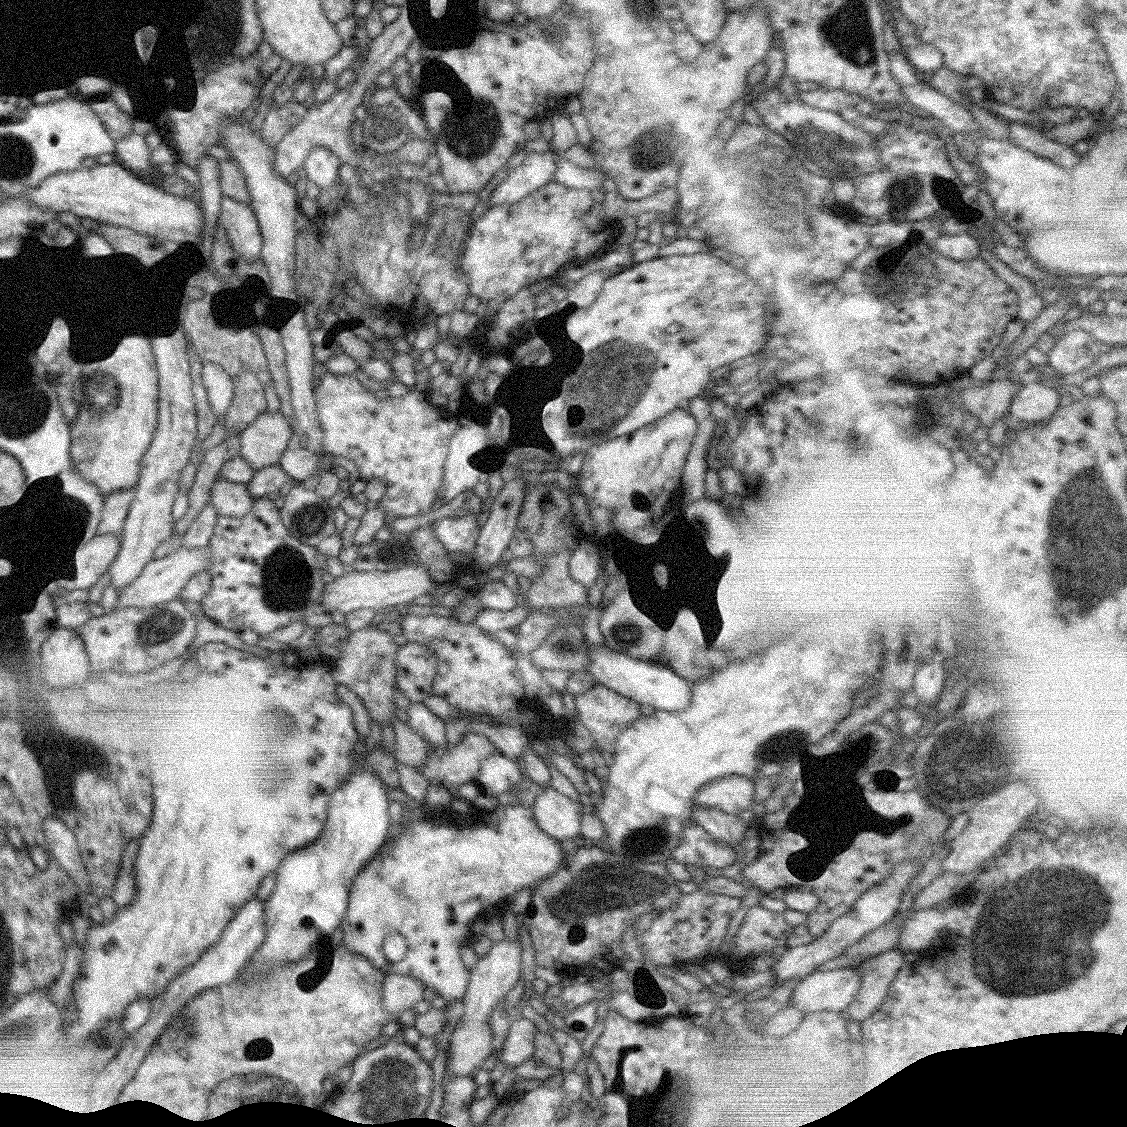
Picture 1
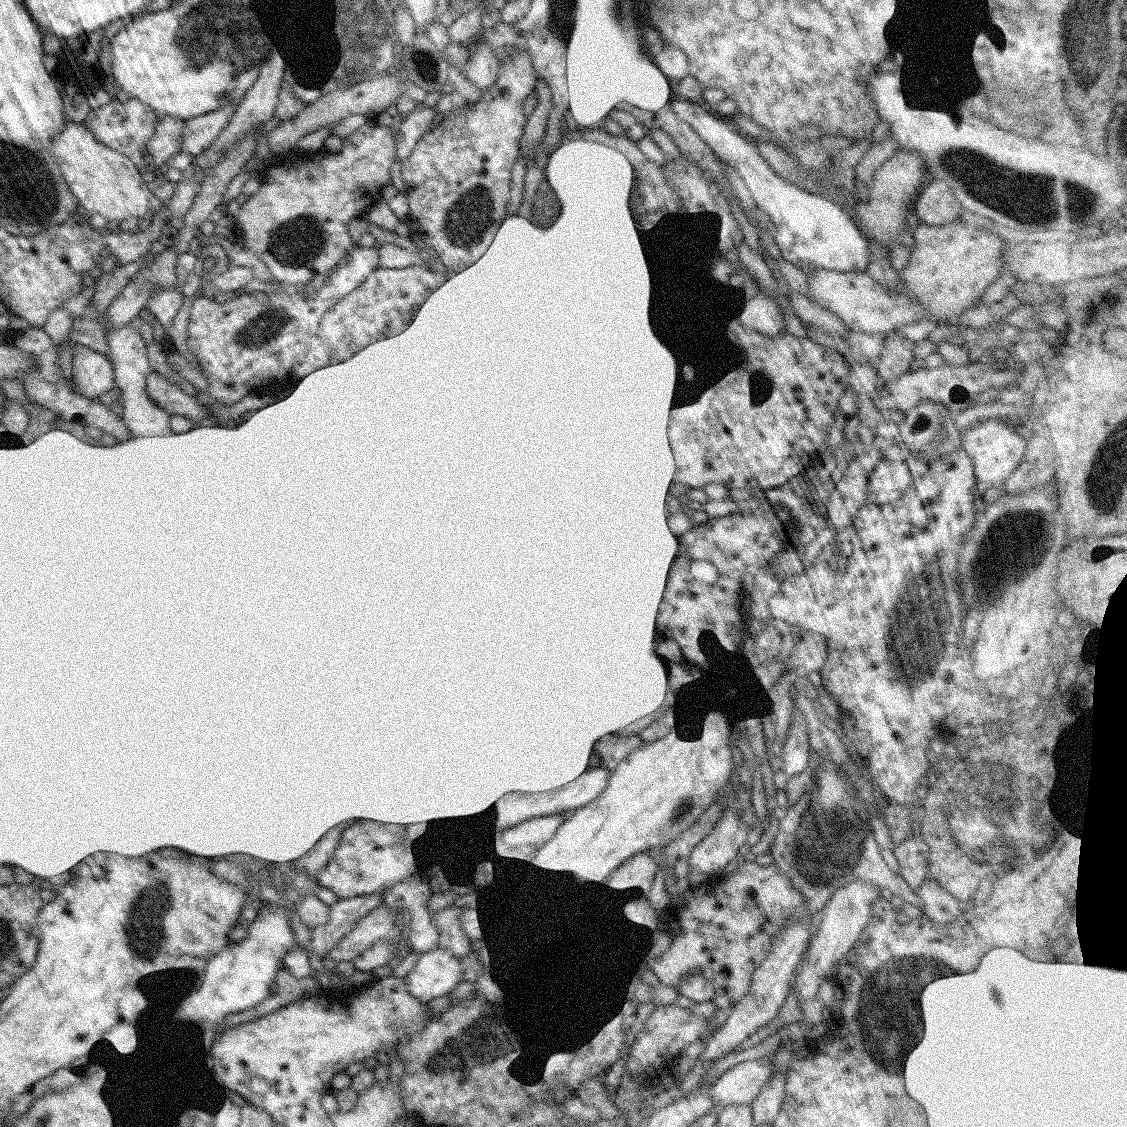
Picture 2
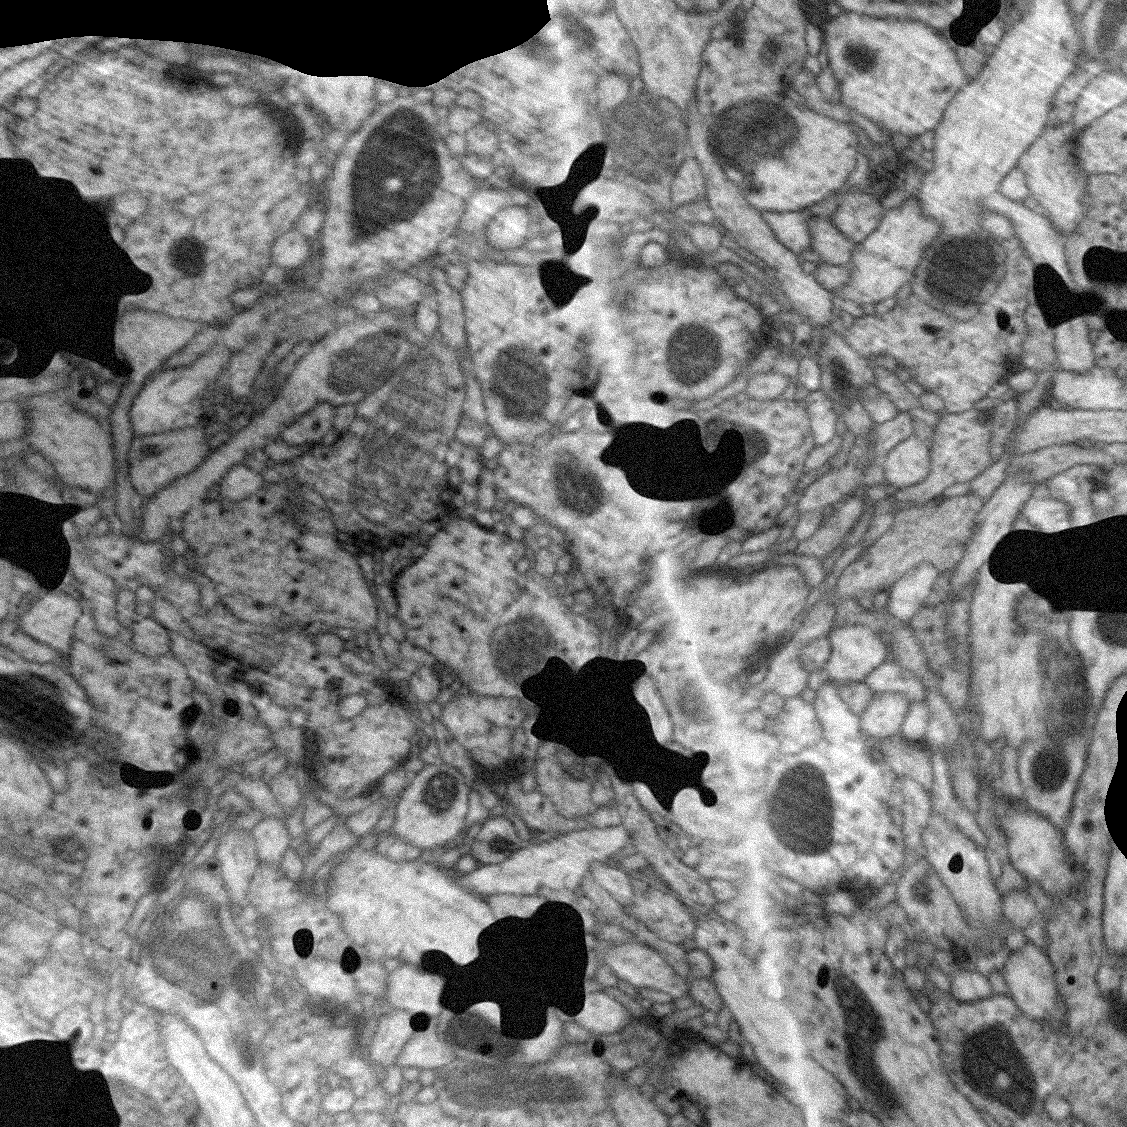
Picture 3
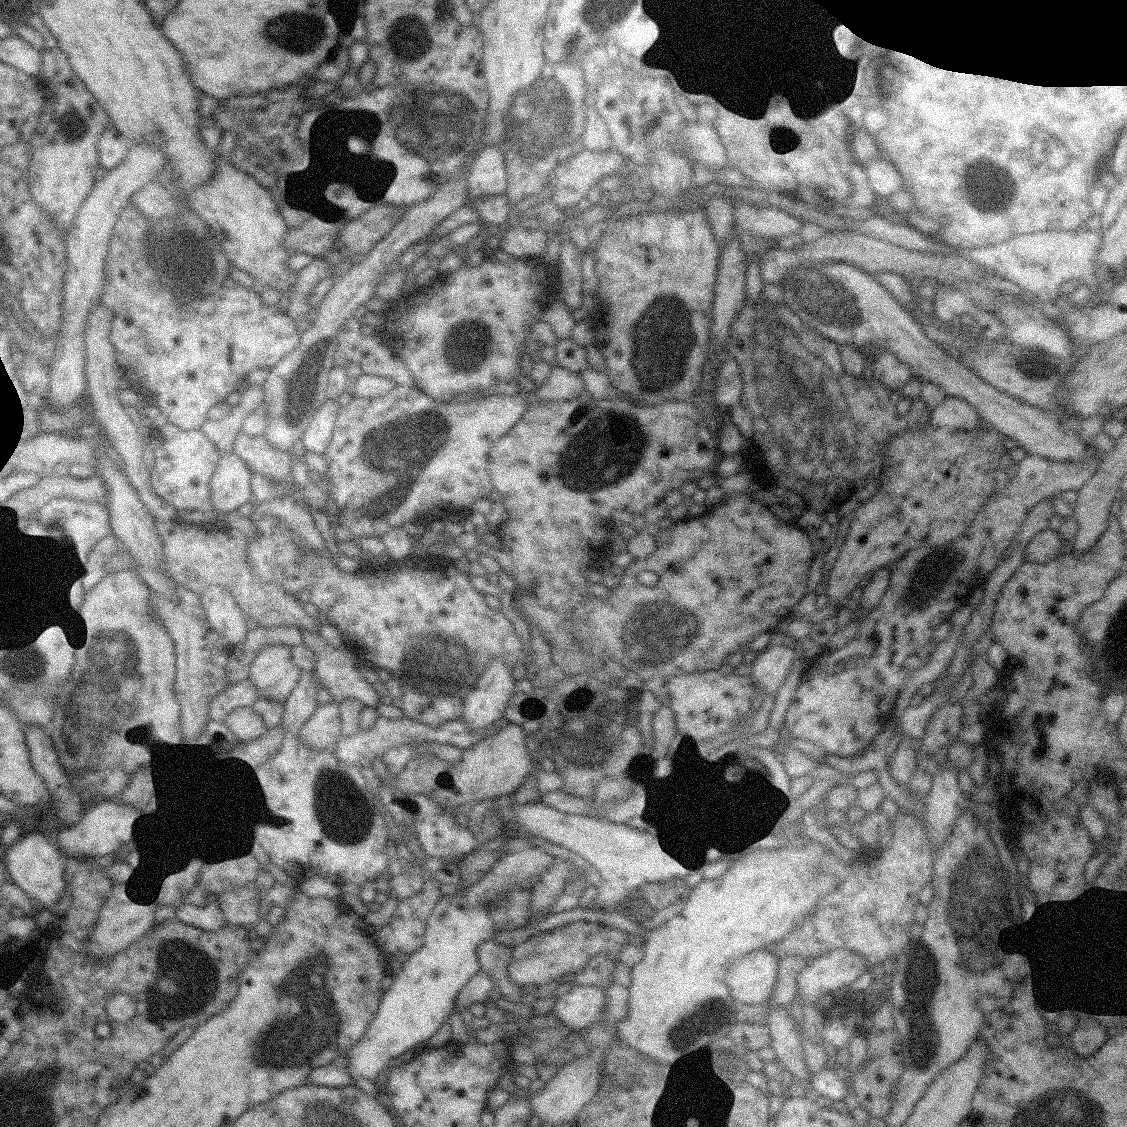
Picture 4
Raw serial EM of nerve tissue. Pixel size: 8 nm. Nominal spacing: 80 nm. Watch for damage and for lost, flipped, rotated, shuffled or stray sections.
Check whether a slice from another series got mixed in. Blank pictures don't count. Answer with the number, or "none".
none

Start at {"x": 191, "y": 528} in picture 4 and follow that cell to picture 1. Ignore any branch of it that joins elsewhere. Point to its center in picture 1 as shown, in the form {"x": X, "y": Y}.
{"x": 215, "y": 334}

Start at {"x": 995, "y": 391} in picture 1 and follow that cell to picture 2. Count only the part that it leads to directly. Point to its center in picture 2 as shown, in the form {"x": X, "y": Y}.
{"x": 846, "y": 496}

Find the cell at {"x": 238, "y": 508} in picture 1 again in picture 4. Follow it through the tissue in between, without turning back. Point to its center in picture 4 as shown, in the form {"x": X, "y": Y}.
{"x": 246, "y": 725}

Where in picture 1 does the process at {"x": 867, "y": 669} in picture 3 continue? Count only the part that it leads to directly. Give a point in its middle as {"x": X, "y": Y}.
{"x": 262, "y": 445}

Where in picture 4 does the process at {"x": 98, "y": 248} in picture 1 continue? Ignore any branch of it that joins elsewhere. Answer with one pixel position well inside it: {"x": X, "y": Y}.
{"x": 95, "y": 570}

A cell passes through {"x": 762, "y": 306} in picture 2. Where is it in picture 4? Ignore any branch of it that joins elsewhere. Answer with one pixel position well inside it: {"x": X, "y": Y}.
{"x": 950, "y": 413}

